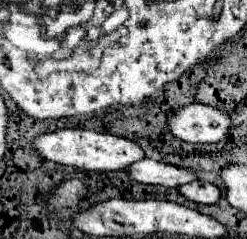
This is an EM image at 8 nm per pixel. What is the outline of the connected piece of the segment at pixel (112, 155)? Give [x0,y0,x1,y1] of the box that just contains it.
[30,128,144,172]

